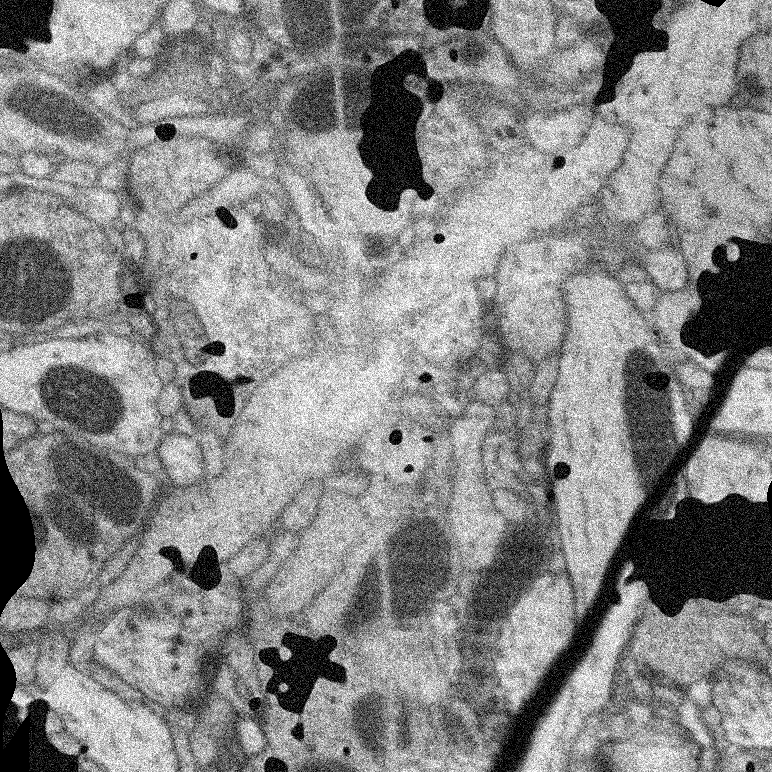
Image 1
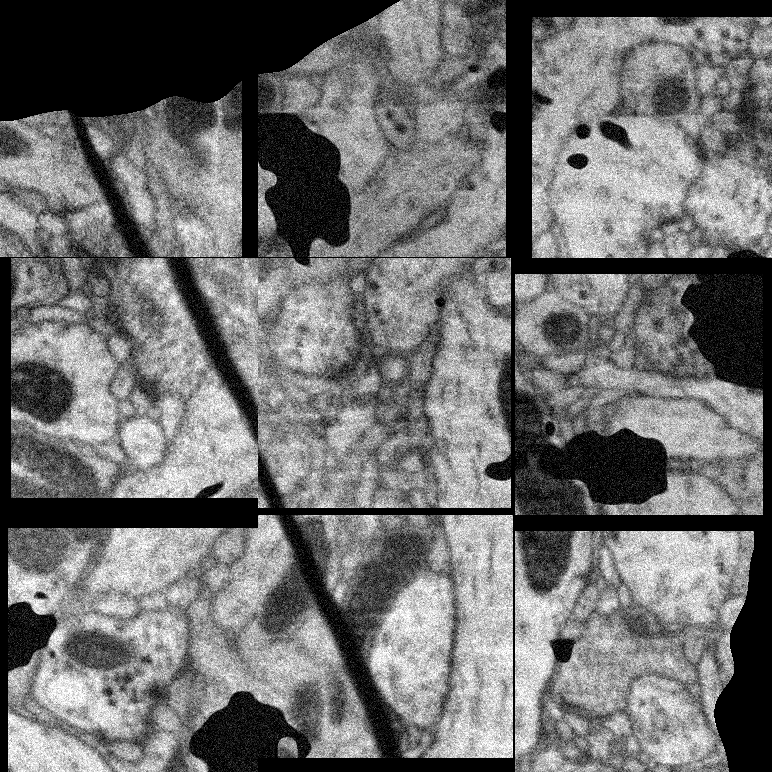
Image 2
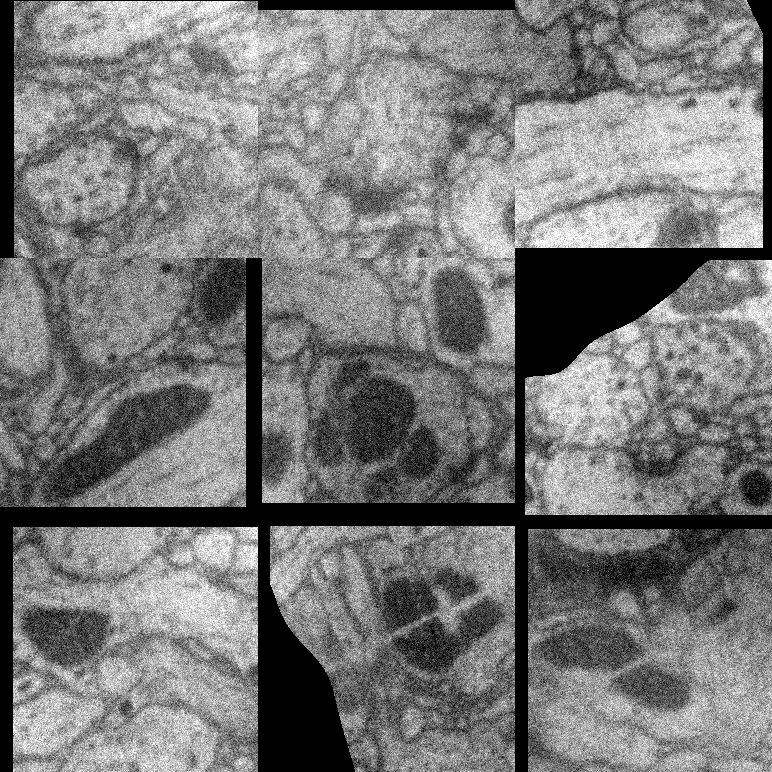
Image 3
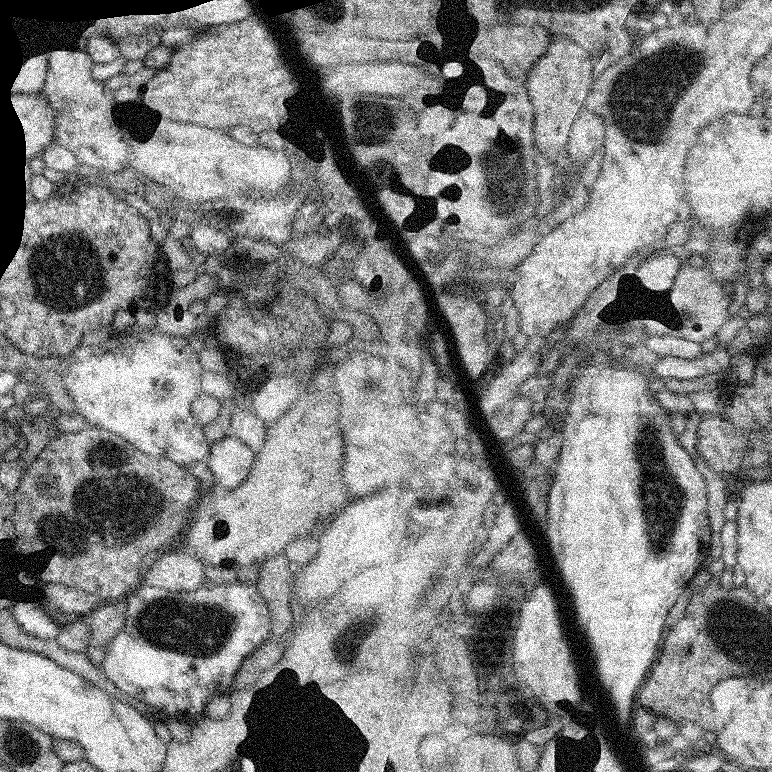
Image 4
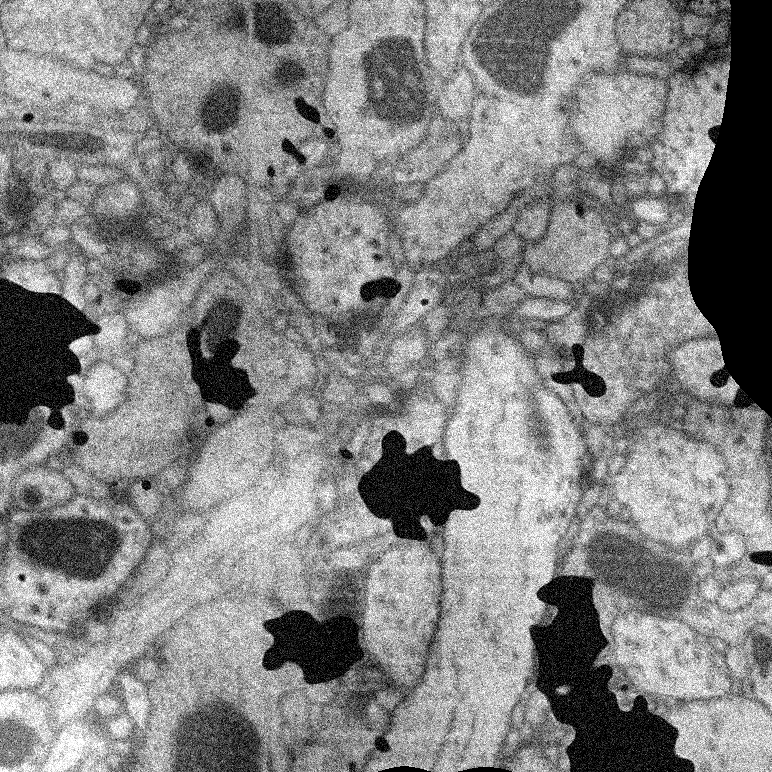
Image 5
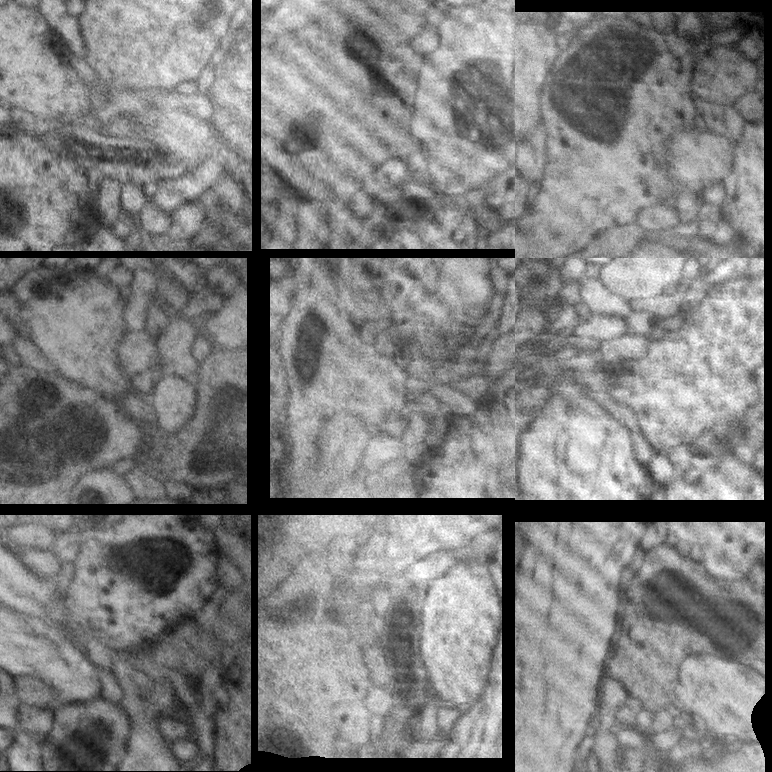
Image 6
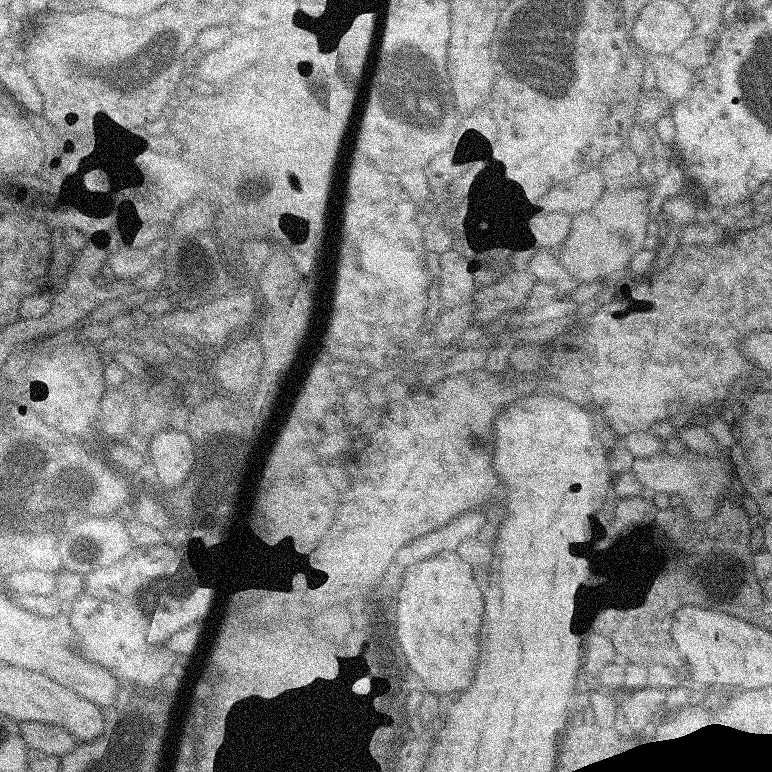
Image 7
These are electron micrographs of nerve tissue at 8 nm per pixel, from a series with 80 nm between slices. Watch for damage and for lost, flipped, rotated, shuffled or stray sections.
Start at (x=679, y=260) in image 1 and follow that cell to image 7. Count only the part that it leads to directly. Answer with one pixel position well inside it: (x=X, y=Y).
(x=548, y=232)

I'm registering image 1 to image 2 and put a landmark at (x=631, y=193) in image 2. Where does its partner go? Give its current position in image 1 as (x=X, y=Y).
(x=752, y=193)

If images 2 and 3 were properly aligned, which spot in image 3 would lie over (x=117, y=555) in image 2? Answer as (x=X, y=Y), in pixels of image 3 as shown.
(x=369, y=333)

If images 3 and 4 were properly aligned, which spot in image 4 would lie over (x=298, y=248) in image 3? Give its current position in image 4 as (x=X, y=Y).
(x=203, y=177)

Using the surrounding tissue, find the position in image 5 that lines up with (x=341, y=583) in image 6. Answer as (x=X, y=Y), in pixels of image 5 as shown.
(x=283, y=572)

